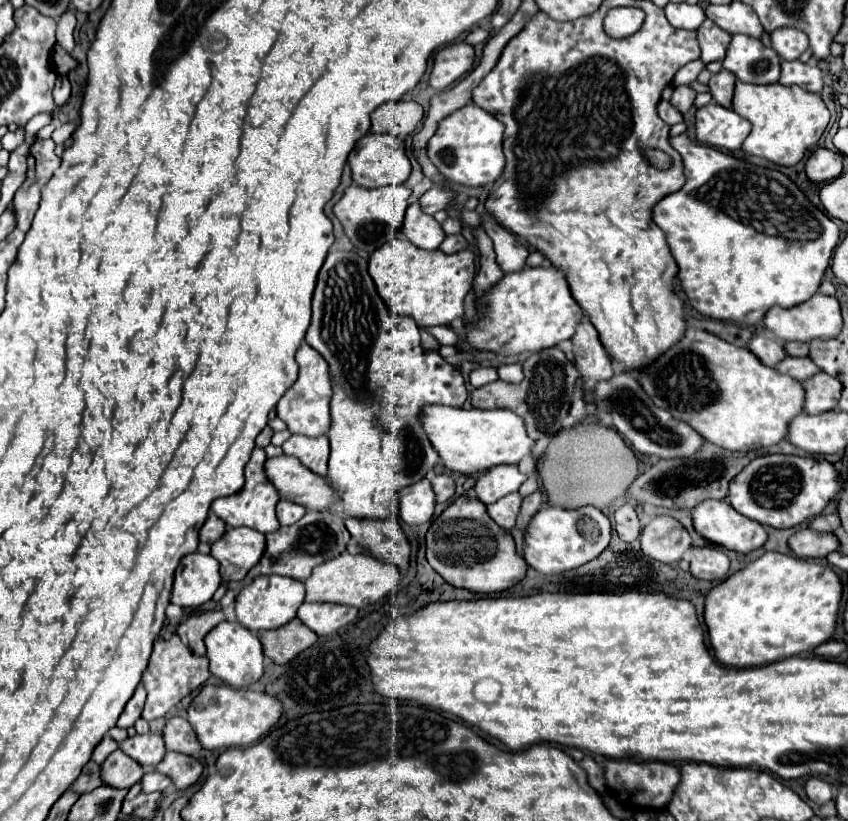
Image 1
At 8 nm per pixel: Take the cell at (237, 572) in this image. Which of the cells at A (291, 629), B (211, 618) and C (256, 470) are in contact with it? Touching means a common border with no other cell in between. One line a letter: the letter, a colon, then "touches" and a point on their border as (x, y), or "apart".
A: apart
B: apart
C: touches (249, 528)

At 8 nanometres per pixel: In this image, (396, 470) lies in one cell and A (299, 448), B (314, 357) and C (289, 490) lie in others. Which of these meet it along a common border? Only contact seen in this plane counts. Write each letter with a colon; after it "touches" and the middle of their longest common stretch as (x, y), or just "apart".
A: touches (328, 454)
B: touches (329, 378)
C: touches (333, 490)

